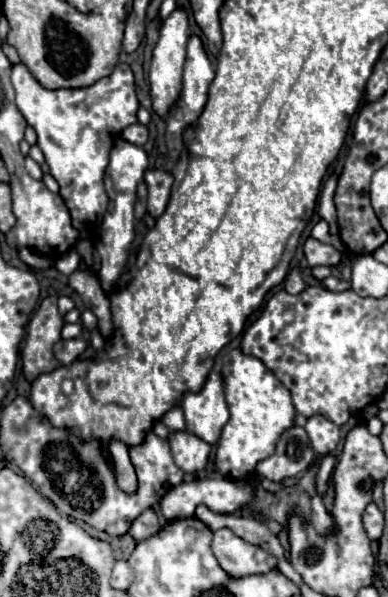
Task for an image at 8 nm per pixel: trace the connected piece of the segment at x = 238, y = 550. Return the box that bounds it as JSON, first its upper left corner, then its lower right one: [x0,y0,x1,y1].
[213,529,277,579]

